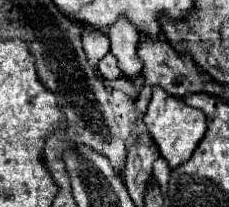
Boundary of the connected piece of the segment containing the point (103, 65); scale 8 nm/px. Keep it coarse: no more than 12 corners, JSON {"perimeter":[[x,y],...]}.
{"perimeter":[[111,53],[99,61],[97,69],[103,79],[121,77]]}

